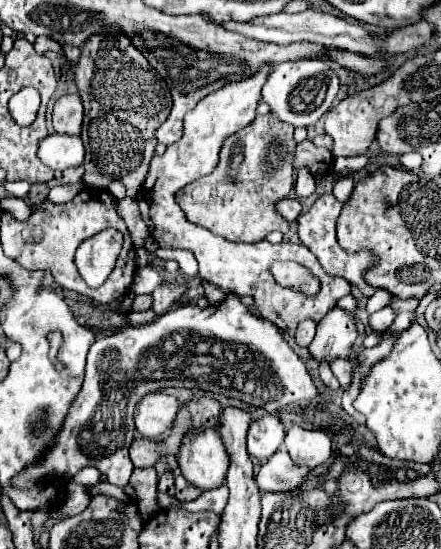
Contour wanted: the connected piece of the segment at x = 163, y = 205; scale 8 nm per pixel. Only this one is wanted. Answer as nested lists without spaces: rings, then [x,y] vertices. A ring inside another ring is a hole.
[[[262,65],[260,71],[256,71],[252,77],[236,83],[228,83],[222,89],[210,93],[204,97],[190,113],[184,117],[184,137],[176,141],[174,145],[168,145],[166,153],[162,157],[154,157],[148,177],[144,181],[142,193],[138,197],[138,205],[142,211],[142,219],[148,223],[150,233],[160,241],[160,247],[168,249],[190,249],[200,267],[200,275],[220,287],[224,293],[238,293],[238,295],[252,295],[256,301],[256,311],[264,319],[270,319],[282,333],[296,333],[296,325],[304,319],[312,319],[316,323],[322,321],[322,317],[336,307],[338,299],[348,295],[352,285],[342,277],[332,277],[324,273],[318,259],[310,253],[308,247],[300,243],[282,241],[280,245],[272,245],[266,239],[260,243],[232,243],[224,237],[216,237],[208,233],[208,229],[200,229],[198,225],[190,225],[190,221],[184,217],[184,212],[176,201],[172,201],[172,195],[176,195],[180,189],[188,185],[188,181],[196,181],[216,167],[220,145],[228,133],[234,133],[236,129],[242,129],[256,117],[256,107],[262,101],[262,85],[266,83],[270,75],[270,67]],[[276,261],[296,261],[312,271],[312,275],[320,277],[320,291],[312,297],[292,289],[282,287],[274,281],[274,275],[270,271],[272,263]]]

